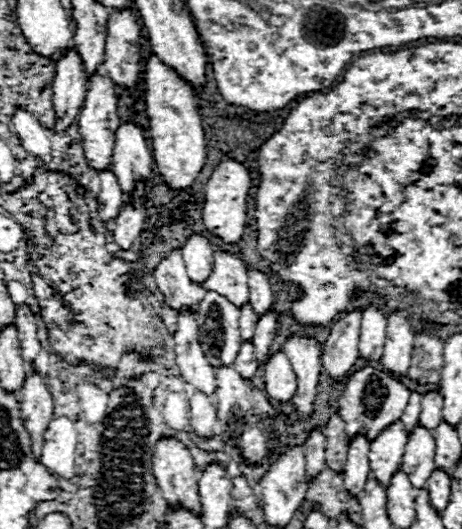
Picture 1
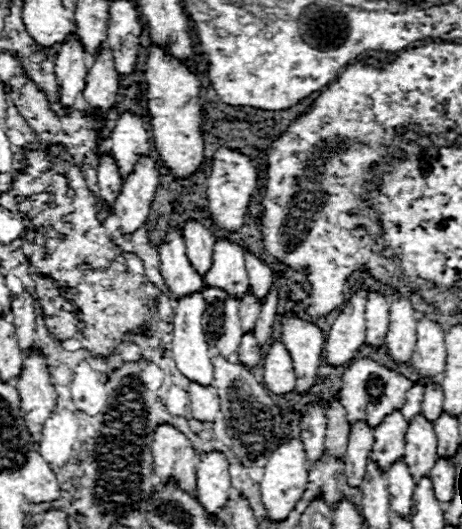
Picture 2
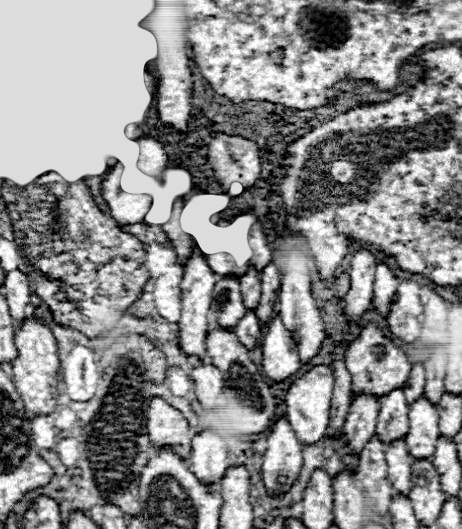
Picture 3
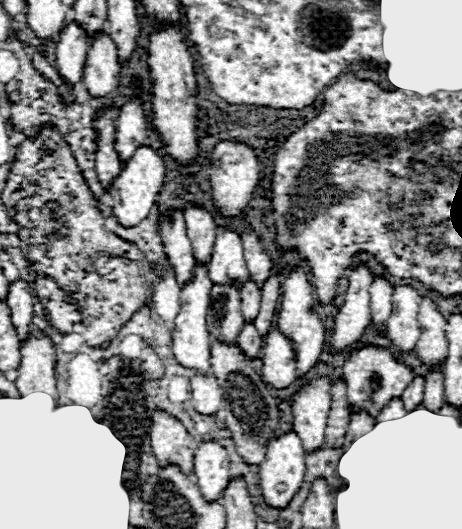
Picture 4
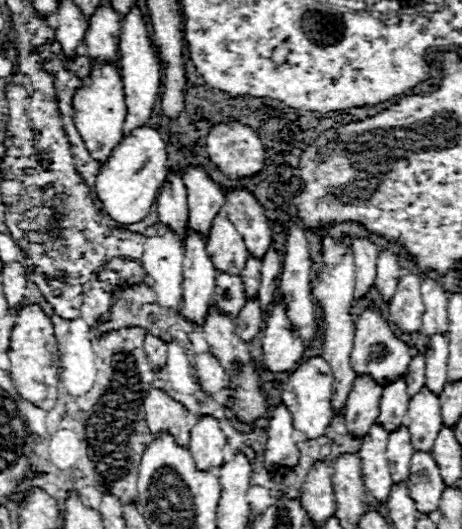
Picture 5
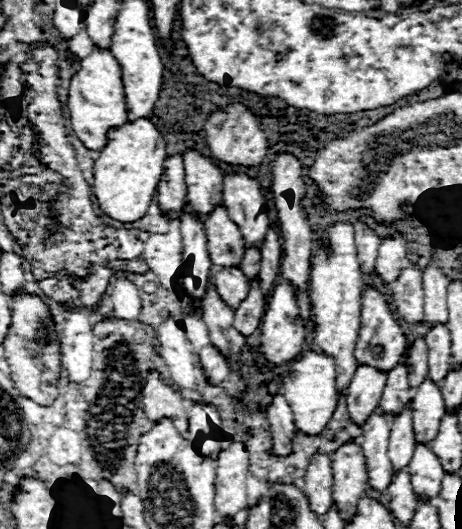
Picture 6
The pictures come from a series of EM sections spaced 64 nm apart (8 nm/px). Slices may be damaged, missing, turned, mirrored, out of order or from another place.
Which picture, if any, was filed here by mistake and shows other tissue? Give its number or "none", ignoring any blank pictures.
none

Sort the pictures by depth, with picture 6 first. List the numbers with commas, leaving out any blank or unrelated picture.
6, 5, 3, 4, 2, 1

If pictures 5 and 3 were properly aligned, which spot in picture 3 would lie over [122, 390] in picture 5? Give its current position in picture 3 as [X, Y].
[122, 390]

